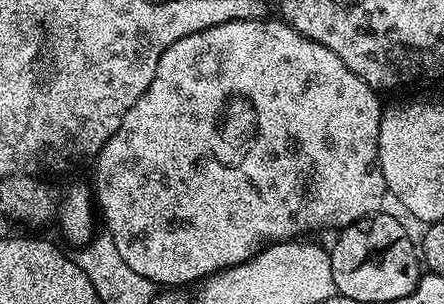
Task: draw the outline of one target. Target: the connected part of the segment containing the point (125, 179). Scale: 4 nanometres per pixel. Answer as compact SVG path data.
M256 18L216 24L216 28L201 30L176 40L176 44L169 46L160 56L156 76L152 76L152 84L148 84L144 96L140 96L140 100L128 108L120 128L116 128L114 135L102 145L102 151L98 153L96 202L101 217L102 214L106 217L105 229L128 266L159 287L182 288L178 286L185 282L194 282L197 278L205 280L219 270L239 266L242 262L250 261L263 244L294 240L309 235L306 234L309 230L351 226L369 214L379 213L383 209L382 201L388 198L386 180L378 158L380 124L384 113L384 102L378 99L381 98L379 91L368 85L323 42L305 38L288 22L270 21Z

